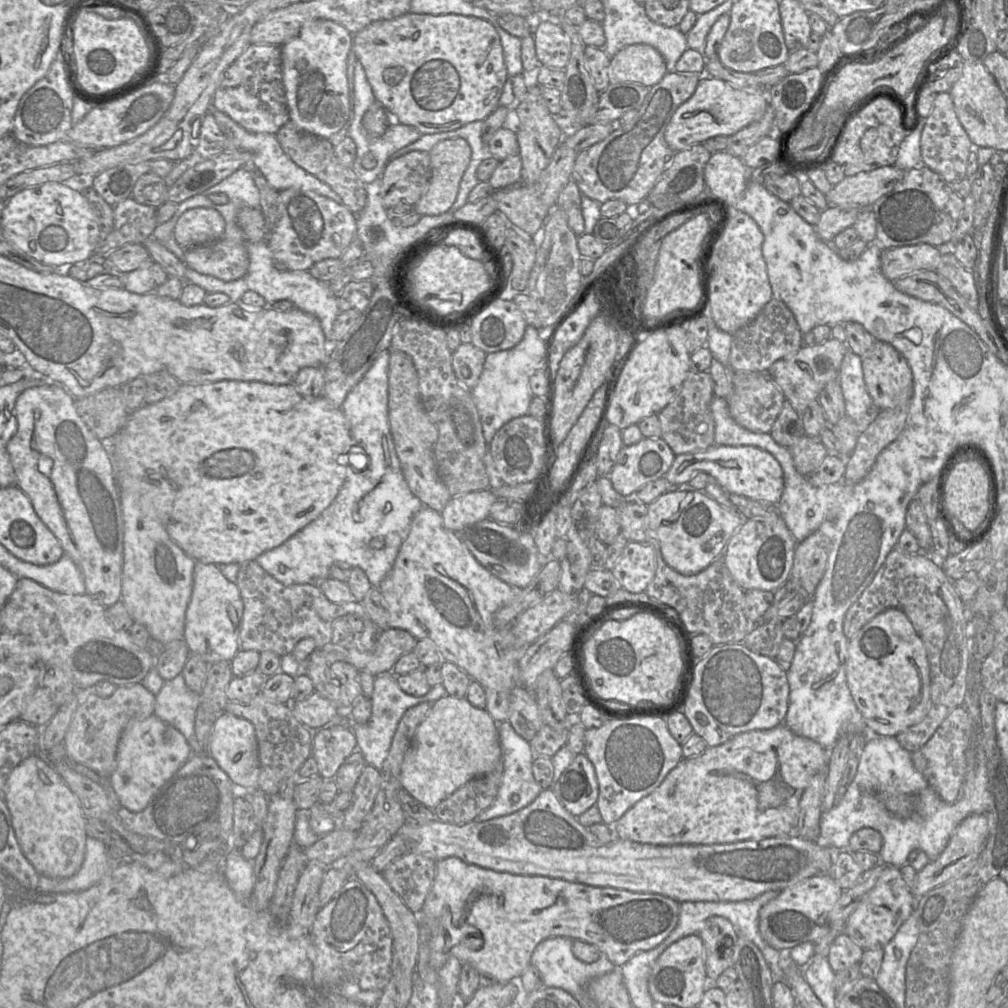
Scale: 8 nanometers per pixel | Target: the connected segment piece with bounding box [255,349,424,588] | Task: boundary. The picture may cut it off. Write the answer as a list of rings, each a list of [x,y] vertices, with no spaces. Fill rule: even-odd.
[[[383,350],[363,378],[347,394],[341,406],[355,444],[361,446],[370,458],[369,468],[358,473],[347,463],[346,479],[331,505],[285,543],[262,553],[255,559],[268,574],[285,586],[319,583],[329,577],[329,570],[334,563],[345,562],[351,567],[362,569],[372,587],[378,588],[392,570],[401,545],[410,533],[414,516],[424,506],[408,487],[390,432],[389,358],[390,350]]]

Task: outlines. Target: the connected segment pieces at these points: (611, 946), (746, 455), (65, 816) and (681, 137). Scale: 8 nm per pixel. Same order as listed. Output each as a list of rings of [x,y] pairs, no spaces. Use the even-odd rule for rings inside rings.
[[[448,857],[437,861],[433,884],[418,917],[419,928],[421,923],[428,929],[432,968],[438,971],[453,956],[462,965],[472,966],[482,977],[505,983],[520,978],[531,965],[536,946],[556,936],[593,944],[616,968],[620,968],[634,955],[651,950],[666,939],[675,929],[679,914],[680,903],[661,894],[596,887],[540,875],[497,872]]]
[[[714,444],[704,451],[677,455],[663,476],[670,484],[688,483],[696,472],[705,472],[728,494],[777,505],[784,490],[784,473],[779,462],[769,452],[749,445],[726,446]]]
[[[35,753],[6,774],[3,798],[22,853],[39,875],[68,878],[84,861],[86,817],[77,796],[70,790],[46,756]]]
[[[701,79],[693,95],[672,115],[665,129],[665,141],[674,152],[678,152],[695,144],[701,144],[709,138],[729,137],[757,120],[767,105],[767,90],[748,93],[721,79]]]

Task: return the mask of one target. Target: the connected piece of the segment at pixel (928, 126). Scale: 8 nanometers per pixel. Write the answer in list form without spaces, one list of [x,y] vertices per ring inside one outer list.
[[[949,92],[937,93],[932,111],[925,120],[920,148],[922,164],[939,174],[946,182],[959,181],[966,177],[967,159],[972,151],[972,142],[958,120]]]

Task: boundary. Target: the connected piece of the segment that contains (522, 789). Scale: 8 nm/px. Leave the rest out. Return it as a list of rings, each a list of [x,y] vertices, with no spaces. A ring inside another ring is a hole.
[[[509,721],[498,723],[498,734],[502,751],[502,781],[493,804],[474,819],[478,822],[517,812],[531,804],[543,790],[533,776],[532,762],[535,756],[529,742],[516,733]]]

